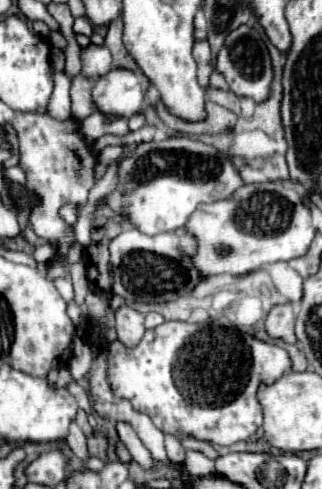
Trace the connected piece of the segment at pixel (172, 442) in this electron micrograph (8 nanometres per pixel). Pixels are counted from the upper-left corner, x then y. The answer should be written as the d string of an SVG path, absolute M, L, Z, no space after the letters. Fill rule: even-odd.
M167 434L165 436L165 448L167 448L167 456L169 456L171 464L177 464L177 466L185 464L185 450L183 450L183 446L181 446L177 436Z

